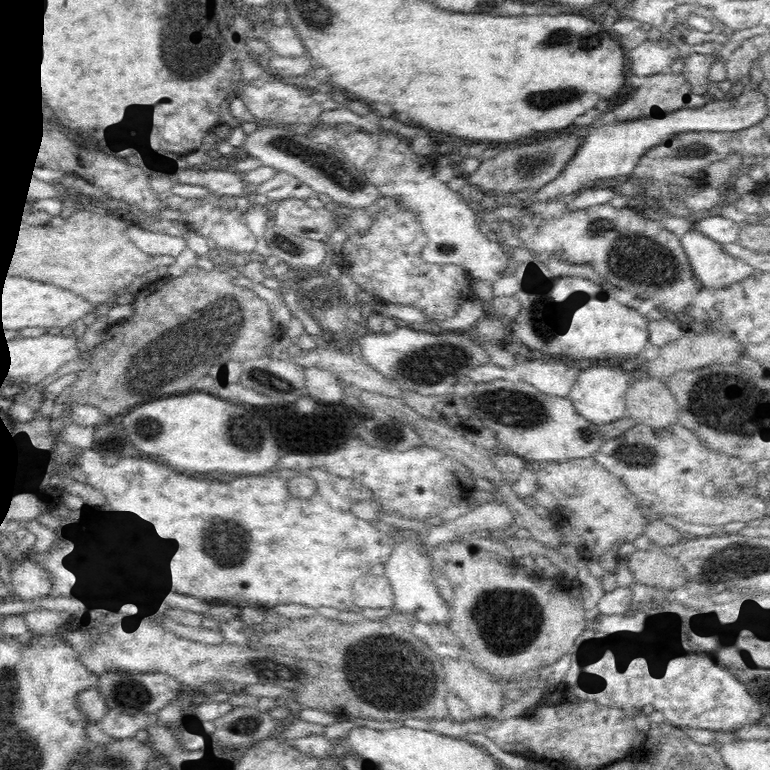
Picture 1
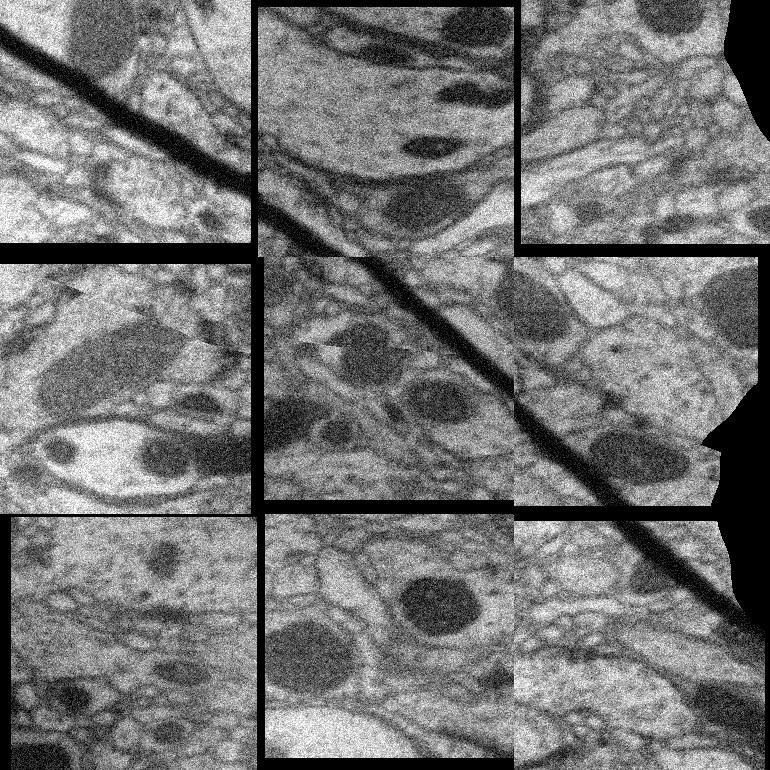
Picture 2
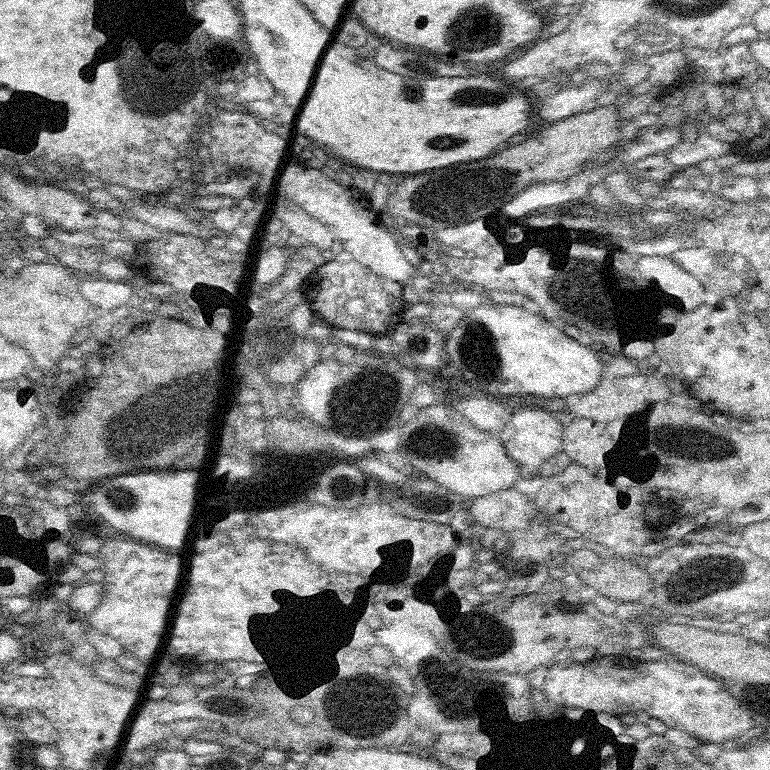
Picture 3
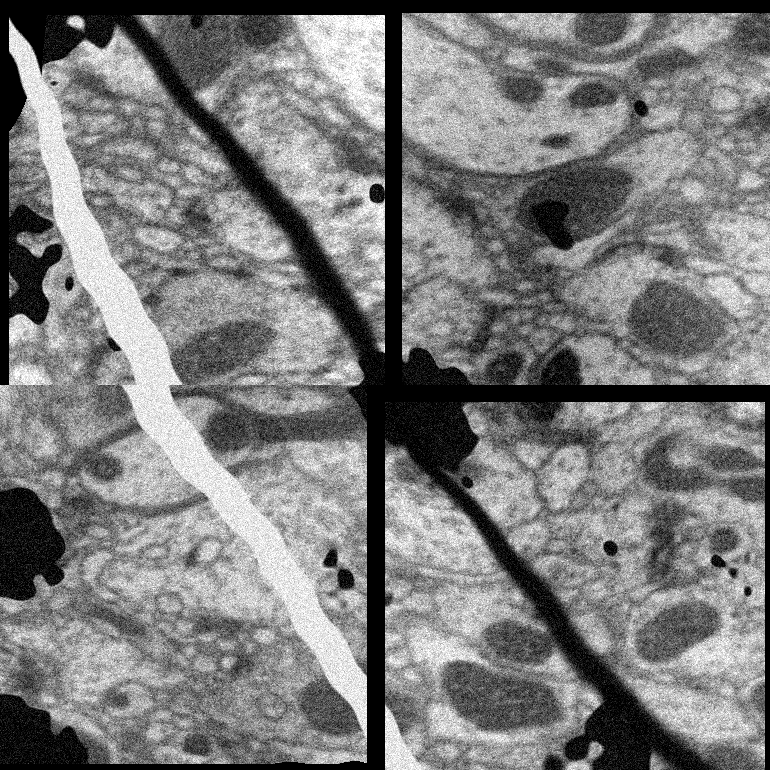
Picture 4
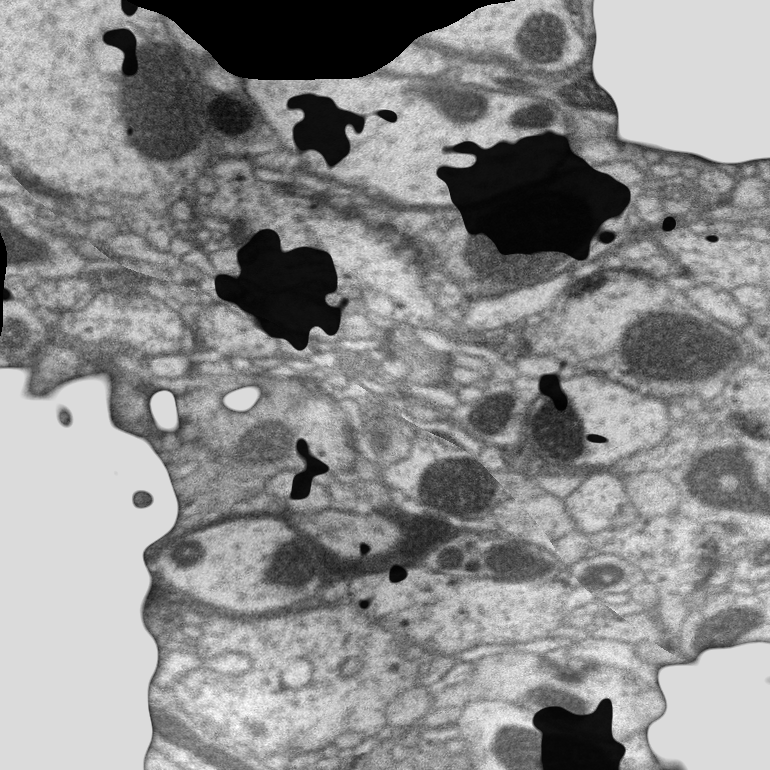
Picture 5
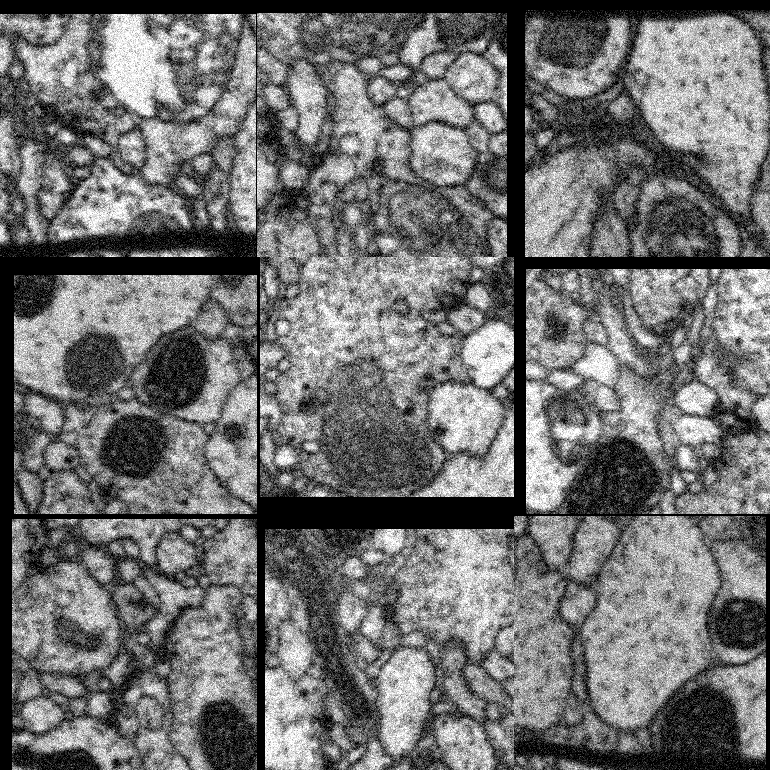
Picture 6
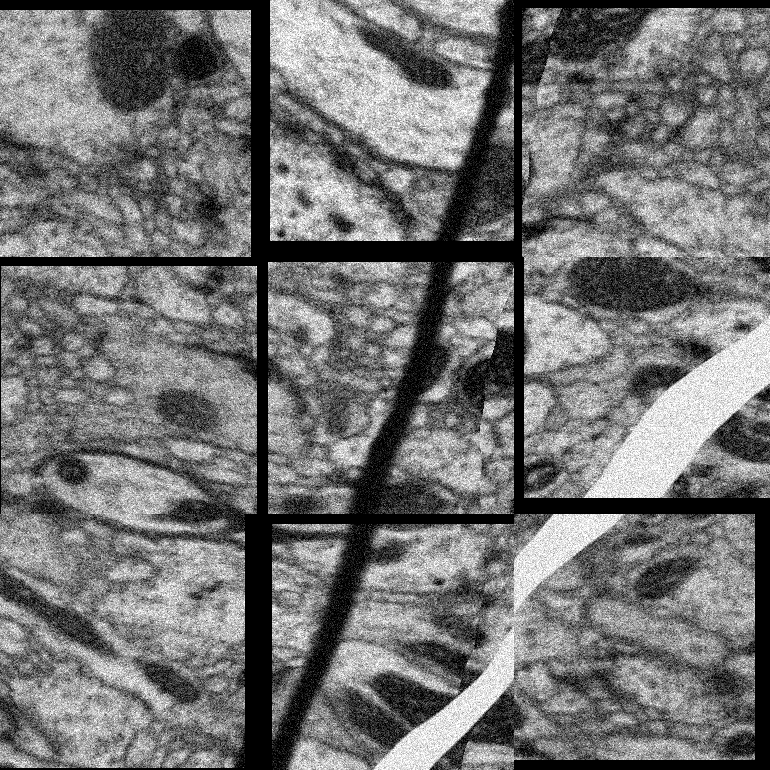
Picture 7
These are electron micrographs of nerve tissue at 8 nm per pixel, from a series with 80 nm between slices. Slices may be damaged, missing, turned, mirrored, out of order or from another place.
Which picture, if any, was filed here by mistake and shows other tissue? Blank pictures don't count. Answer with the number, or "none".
6

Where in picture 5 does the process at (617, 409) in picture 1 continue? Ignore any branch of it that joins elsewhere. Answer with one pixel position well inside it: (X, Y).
(595, 504)

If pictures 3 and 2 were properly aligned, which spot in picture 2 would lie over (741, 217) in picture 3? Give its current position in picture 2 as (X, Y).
(684, 231)

